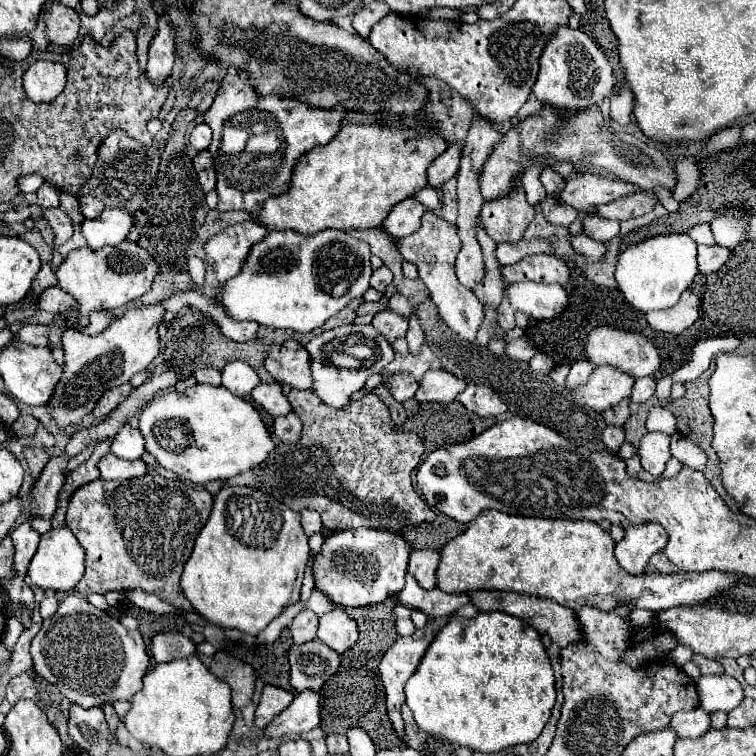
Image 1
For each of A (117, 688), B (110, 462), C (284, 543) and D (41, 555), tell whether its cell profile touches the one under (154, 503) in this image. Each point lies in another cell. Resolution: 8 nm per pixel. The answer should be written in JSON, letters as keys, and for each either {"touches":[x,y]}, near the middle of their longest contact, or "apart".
{"A":{"touches":[80,595]},"B":{"touches":[120,479]},"C":{"touches":[189,557]},"D":{"touches":[84,553]}}

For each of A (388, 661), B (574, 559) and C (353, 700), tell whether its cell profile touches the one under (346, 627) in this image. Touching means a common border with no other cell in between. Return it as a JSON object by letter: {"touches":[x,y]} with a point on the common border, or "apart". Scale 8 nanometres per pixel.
{"A":"apart","B":"apart","C":{"touches":[357,629]}}

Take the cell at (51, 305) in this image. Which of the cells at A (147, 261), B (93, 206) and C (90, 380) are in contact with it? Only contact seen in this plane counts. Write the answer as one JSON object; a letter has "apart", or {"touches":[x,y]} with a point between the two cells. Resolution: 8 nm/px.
{"A":{"touches":[69,293]},"B":"apart","C":"apart"}

